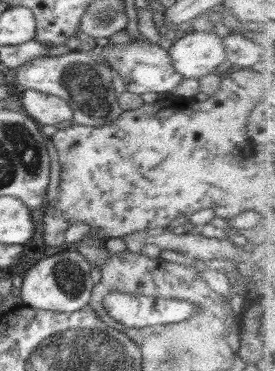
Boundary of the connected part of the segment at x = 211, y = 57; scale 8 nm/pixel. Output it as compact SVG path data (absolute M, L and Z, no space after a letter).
M186 29L174 36L168 53L174 69L186 78L200 79L227 60L223 39L214 31Z

